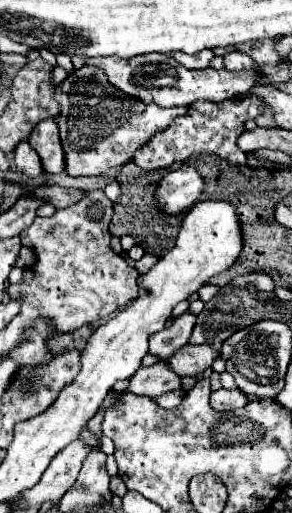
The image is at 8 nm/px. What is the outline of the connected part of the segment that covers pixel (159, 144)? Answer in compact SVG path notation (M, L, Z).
M198 100L190 104L188 112L174 118L174 122L164 128L162 132L156 132L142 148L136 150L134 162L142 170L160 170L168 168L172 162L186 160L192 154L204 154L204 152L214 152L222 160L230 164L246 164L246 154L236 146L236 138L244 130L244 122L250 118L256 118L260 112L264 112L262 104L254 104L254 100L242 100L240 104L234 102L208 102L208 100Z

